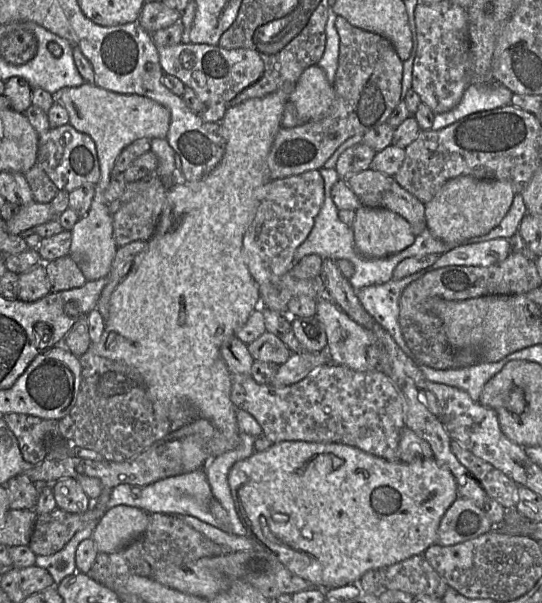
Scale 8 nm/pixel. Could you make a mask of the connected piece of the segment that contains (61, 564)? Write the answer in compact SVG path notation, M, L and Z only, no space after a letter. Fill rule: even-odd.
M92 521L82 530L79 530L70 541L57 553L43 556L36 555L35 565L46 569L53 577L53 587L68 575L73 575L77 571L75 554L78 545L85 539L92 538L99 521Z

